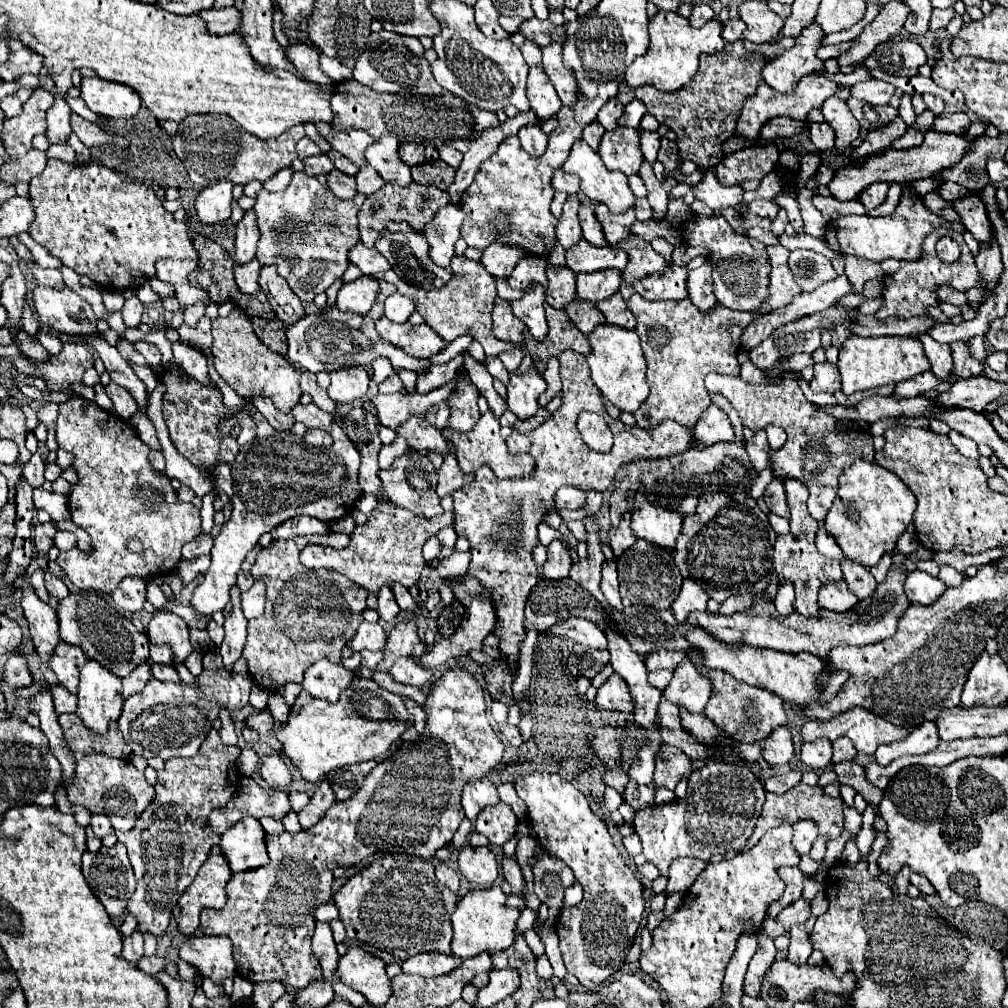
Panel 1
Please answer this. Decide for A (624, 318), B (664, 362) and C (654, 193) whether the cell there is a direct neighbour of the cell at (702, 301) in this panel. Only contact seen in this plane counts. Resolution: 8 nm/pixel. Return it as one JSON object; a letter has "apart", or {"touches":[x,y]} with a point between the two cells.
{"A":"apart","B":{"touches":[699,309]},"C":"apart"}

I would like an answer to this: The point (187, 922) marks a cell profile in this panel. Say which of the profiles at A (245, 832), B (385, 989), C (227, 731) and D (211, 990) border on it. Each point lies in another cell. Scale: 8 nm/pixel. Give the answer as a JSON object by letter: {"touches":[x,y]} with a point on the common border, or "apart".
{"A":{"touches":[225,859]},"B":"apart","C":"apart","D":"apart"}

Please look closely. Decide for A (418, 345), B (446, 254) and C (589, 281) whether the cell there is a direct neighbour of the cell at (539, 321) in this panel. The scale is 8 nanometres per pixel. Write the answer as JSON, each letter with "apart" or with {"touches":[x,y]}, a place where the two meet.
{"A":"apart","B":"apart","C":"apart"}

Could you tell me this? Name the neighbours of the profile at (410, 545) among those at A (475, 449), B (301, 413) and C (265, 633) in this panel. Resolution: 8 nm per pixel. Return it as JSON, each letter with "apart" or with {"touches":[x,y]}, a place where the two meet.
{"A":"apart","B":"apart","C":{"touches":[330,568]}}

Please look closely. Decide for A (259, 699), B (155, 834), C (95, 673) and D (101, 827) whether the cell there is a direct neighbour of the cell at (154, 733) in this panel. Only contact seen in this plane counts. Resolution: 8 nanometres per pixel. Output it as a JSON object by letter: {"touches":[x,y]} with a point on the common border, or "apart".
{"A":{"touches":[249,693]},"B":{"touches":[195,753]},"C":{"touches":[121,710]},"D":"apart"}

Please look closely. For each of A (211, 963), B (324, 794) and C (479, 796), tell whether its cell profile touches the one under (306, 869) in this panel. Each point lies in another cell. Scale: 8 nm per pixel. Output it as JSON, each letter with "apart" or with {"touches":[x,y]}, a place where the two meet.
{"A":{"touches":[231,942]},"B":{"touches":[321,817]},"C":{"touches":[462,790]}}

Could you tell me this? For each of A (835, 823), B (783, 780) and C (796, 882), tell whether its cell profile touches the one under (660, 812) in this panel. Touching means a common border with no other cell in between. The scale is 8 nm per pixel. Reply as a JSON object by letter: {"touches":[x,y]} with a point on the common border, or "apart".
{"A":{"touches":[756,822]},"B":{"touches":[763,785]},"C":"apart"}

